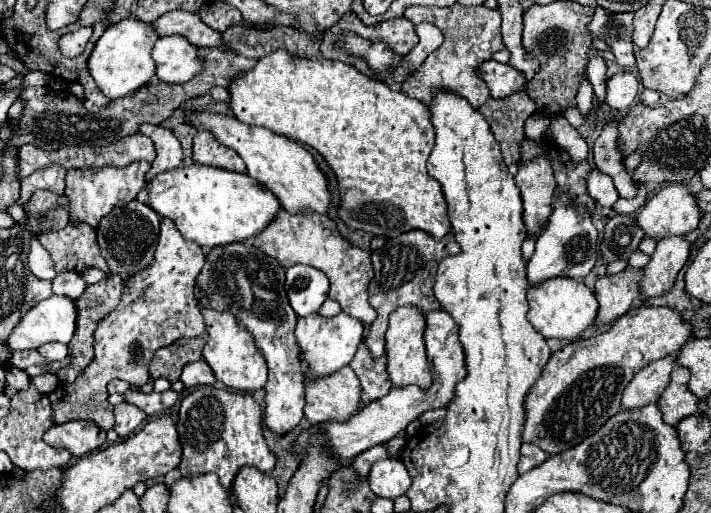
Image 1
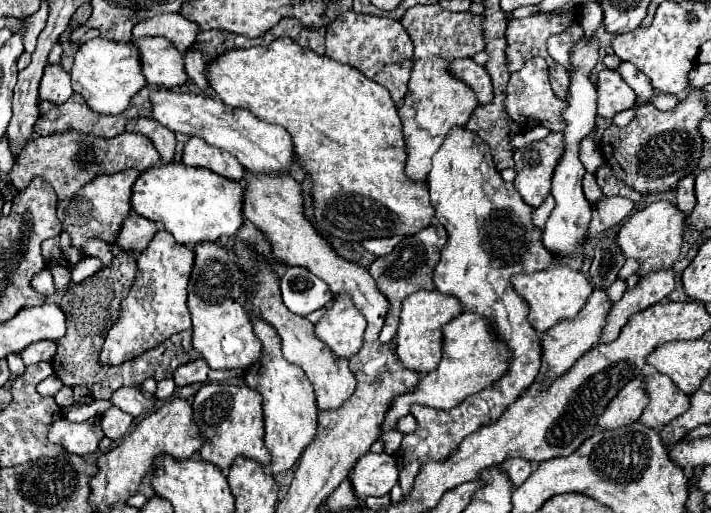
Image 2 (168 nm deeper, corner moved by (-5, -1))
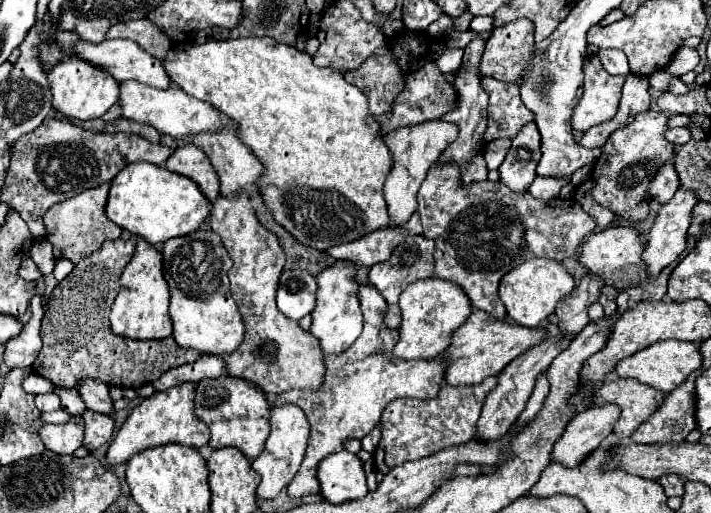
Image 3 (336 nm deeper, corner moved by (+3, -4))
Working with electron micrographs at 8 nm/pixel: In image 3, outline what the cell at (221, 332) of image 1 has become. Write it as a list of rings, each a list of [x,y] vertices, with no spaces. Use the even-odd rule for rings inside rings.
[[[207,227],[193,231],[193,235],[181,235],[167,239],[161,249],[163,277],[171,291],[169,319],[173,323],[173,337],[181,347],[191,347],[201,353],[221,355],[231,353],[243,341],[243,321],[239,309],[229,293],[227,271],[231,269],[231,257],[225,251],[217,233]]]

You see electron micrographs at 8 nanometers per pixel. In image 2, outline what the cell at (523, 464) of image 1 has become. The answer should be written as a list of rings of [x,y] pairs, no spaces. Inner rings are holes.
[[[509,458],[501,464],[501,468],[511,476],[513,484],[523,484],[529,474],[533,472],[533,462],[531,460],[525,460],[525,458]]]

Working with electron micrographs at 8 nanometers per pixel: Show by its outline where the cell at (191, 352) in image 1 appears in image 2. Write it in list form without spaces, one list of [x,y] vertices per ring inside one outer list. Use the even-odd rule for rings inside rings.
[[[117,252],[111,268],[99,270],[95,276],[87,278],[81,284],[71,284],[71,288],[63,294],[61,308],[67,318],[67,334],[61,340],[57,340],[57,354],[51,362],[51,366],[65,386],[69,386],[69,388],[85,386],[93,392],[93,398],[107,400],[121,386],[135,386],[147,378],[155,378],[155,380],[171,378],[173,372],[181,364],[195,360],[195,350],[193,350],[191,330],[189,330],[189,332],[181,332],[181,334],[167,338],[163,344],[155,346],[153,350],[145,352],[143,356],[139,356],[131,362],[125,362],[121,366],[107,368],[107,366],[99,364],[99,352],[101,352],[103,340],[107,336],[107,330],[111,326],[109,320],[117,320],[119,304],[129,294],[131,284],[135,280],[135,272],[137,272],[135,256],[127,254],[127,252]]]

